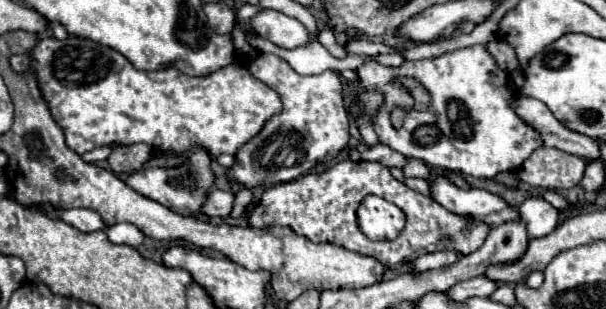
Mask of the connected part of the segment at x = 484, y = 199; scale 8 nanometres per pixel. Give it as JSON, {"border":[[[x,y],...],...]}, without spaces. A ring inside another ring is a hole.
{"border":[[[443,175],[433,177],[431,199],[453,213],[485,221],[489,227],[503,225],[507,221],[519,221],[519,211],[503,197],[487,189],[461,189]]]}

